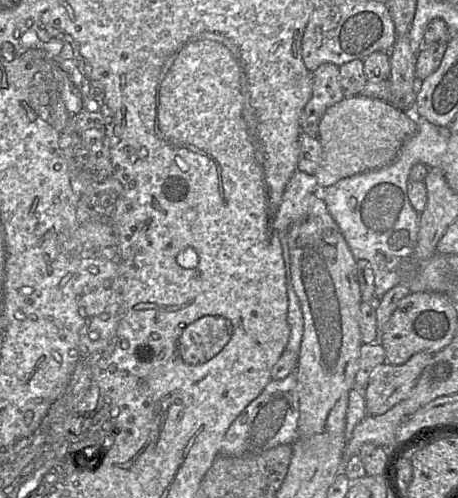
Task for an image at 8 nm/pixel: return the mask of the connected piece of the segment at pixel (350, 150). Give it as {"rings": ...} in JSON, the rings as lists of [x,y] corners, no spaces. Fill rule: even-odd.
{"rings":[[[354,96],[343,99],[326,110],[320,123],[318,140],[323,149],[323,160],[315,173],[318,187],[324,189],[336,182],[392,164],[403,143],[417,131],[411,112],[373,98]]]}

